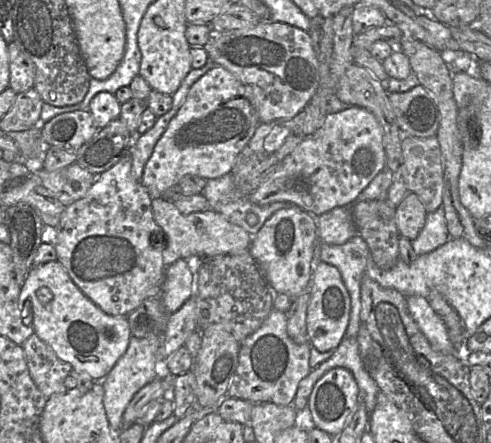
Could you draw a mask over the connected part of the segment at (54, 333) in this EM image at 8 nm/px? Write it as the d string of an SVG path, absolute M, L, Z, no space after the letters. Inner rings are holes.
M58 260L33 266L30 269L19 293L21 309L25 300L31 302L33 316L31 323L34 333L47 343L60 359L71 364L75 371L86 372L95 381L102 381L108 375L129 345L132 335L127 316L112 316L102 311L72 281ZM43 287L48 288L53 294L52 300L48 303L40 302L37 297L37 291Z

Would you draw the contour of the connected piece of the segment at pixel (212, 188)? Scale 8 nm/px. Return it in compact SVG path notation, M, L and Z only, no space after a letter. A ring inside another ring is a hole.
M231 172L217 179L207 180L201 195L208 200L212 211L242 227L252 237L276 211L296 206L287 202L274 202L266 206L252 203L248 195L237 190ZM249 213L255 214L258 218L254 226L247 222L246 217Z

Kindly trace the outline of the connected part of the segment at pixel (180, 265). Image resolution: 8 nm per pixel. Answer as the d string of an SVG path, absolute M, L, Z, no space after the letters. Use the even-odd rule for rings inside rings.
M186 260L168 266L159 299L168 313L174 313L194 295L194 274Z

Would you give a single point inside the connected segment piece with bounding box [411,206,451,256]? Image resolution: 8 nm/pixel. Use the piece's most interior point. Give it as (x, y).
(434, 234)

